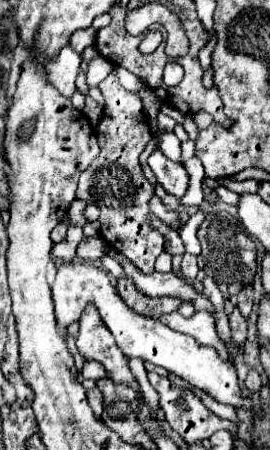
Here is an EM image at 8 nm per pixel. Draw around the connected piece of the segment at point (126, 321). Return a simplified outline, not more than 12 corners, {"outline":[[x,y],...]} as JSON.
{"outline":[[65,263],[51,287],[59,327],[95,303],[127,357],[251,409],[231,361],[131,311],[109,275]]}

